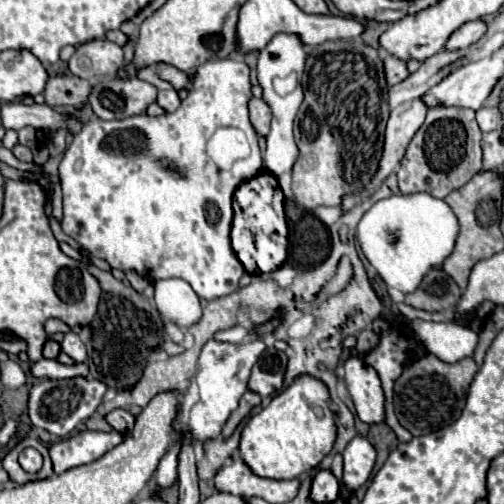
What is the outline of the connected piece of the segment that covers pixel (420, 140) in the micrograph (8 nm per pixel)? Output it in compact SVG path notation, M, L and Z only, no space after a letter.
M436 107L426 115L424 125L412 137L404 159L400 161L398 185L402 193L426 191L432 197L446 197L448 193L466 185L482 169L482 131L476 125L472 109Z

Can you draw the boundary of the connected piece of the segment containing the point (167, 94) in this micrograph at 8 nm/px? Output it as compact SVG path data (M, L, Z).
M174 89L168 91L158 91L158 101L156 101L164 111L176 111L180 107L180 97Z

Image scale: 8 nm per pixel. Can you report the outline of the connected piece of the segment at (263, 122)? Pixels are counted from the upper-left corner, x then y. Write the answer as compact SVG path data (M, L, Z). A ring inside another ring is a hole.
M252 97L250 103L248 103L248 109L250 109L250 121L252 121L252 127L256 129L256 133L258 133L260 137L266 137L268 131L270 131L270 121L272 121L270 107L268 107L262 99Z

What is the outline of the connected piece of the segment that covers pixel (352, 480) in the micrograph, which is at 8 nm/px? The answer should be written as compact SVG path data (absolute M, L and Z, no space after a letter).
M356 435L344 449L344 473L342 473L342 485L354 493L358 487L362 487L374 469L376 463L376 451L368 443L368 439Z

